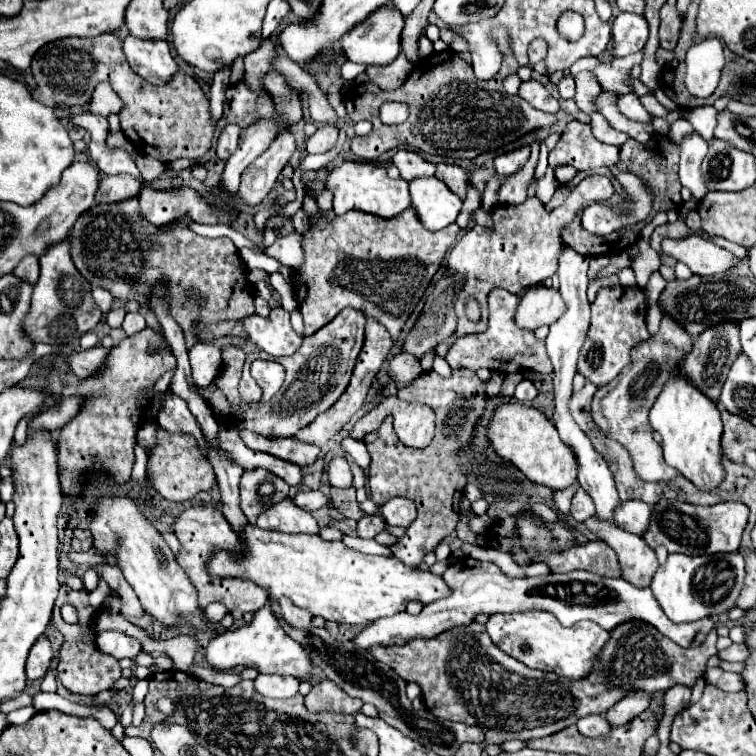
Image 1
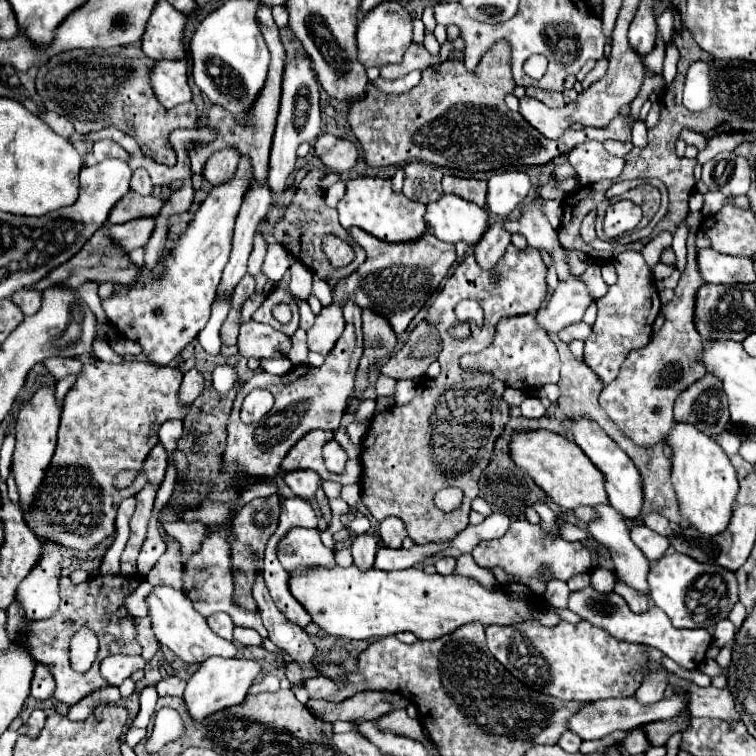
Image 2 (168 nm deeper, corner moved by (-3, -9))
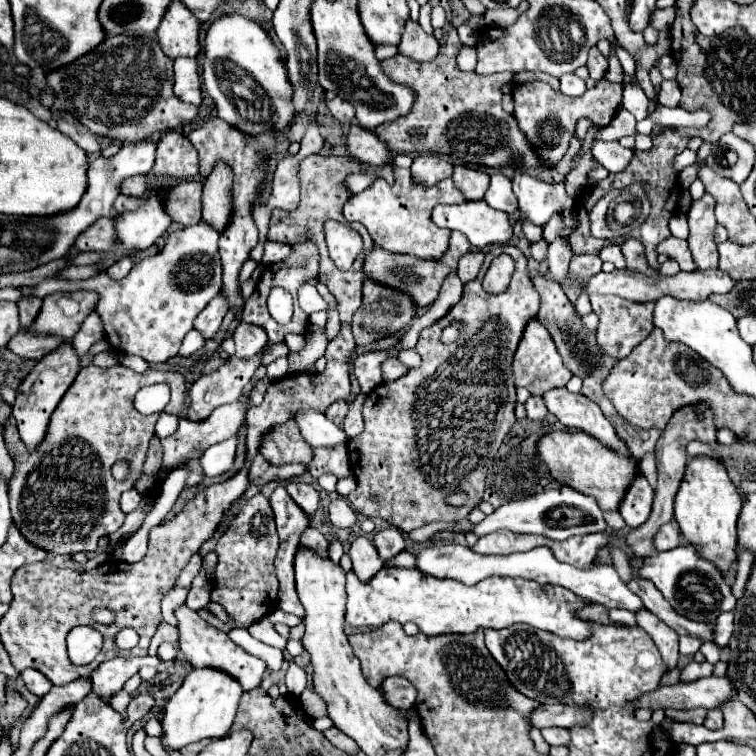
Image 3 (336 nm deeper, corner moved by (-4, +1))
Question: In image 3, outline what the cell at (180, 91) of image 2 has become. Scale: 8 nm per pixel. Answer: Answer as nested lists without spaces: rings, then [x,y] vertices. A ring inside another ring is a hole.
[[[178,57],[174,61],[174,93],[186,103],[202,105],[202,81],[198,75],[196,59]]]

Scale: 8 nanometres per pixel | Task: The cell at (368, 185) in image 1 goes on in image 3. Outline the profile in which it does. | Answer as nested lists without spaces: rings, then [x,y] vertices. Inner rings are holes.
[[[394,167],[394,175],[396,175],[394,185],[388,185],[380,177],[366,191],[352,195],[344,205],[346,221],[362,223],[368,229],[376,247],[386,249],[390,253],[412,255],[426,261],[442,259],[444,253],[448,251],[450,231],[436,227],[436,223],[432,221],[432,209],[442,203],[458,205],[464,201],[464,195],[460,193],[460,189],[454,185],[452,179],[444,179],[432,187],[424,187],[412,179],[410,169]]]

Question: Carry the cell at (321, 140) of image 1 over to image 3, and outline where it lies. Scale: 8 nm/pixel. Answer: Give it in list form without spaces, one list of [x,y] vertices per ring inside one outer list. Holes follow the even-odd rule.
[[[352,125],[348,133],[348,153],[356,157],[360,163],[384,167],[392,161],[390,149],[386,143],[382,143],[372,131],[362,129],[360,125]]]

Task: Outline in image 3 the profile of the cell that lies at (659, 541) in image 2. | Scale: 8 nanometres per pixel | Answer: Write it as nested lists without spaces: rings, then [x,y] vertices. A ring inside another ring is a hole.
[[[672,523],[662,525],[662,527],[660,527],[660,533],[656,533],[656,541],[654,541],[656,549],[658,549],[658,551],[670,551],[670,549],[678,547],[678,545],[680,545],[678,535],[680,535],[680,531],[678,531],[678,527],[674,527]]]

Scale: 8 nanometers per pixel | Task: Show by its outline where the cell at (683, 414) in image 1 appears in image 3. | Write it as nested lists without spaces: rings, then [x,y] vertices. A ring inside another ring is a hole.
[[[692,457],[688,461],[688,469],[684,475],[684,481],[678,489],[676,503],[674,503],[674,517],[676,523],[684,535],[684,539],[694,545],[698,555],[710,563],[716,565],[716,569],[726,575],[732,569],[732,563],[738,559],[736,557],[736,521],[742,509],[742,497],[728,477],[726,467],[708,457]]]

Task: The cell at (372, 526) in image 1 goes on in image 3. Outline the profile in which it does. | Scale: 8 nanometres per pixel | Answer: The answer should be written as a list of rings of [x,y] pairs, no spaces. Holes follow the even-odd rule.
[[[356,537],[356,541],[350,547],[350,559],[352,559],[352,571],[360,581],[370,581],[384,565],[380,561],[380,555],[376,553],[376,547],[368,537]]]

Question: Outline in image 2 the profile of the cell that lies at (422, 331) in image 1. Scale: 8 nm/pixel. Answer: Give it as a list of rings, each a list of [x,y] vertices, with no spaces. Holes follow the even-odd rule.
[[[421,321],[409,335],[409,341],[397,351],[379,371],[395,379],[421,381],[427,373],[427,367],[437,359],[441,351],[441,337],[437,327],[427,321]]]

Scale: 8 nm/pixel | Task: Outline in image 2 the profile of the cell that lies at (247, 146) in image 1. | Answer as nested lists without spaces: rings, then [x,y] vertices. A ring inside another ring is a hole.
[[[243,155],[233,179],[211,189],[195,213],[195,219],[173,245],[171,255],[163,259],[159,279],[143,287],[123,287],[119,293],[111,295],[111,299],[103,301],[107,319],[115,325],[115,329],[119,329],[119,333],[125,335],[125,339],[137,341],[149,361],[157,365],[169,365],[183,351],[183,347],[189,345],[191,339],[207,325],[223,267],[229,261],[233,227],[249,181],[251,157]],[[157,307],[161,309],[161,315],[155,315]]]

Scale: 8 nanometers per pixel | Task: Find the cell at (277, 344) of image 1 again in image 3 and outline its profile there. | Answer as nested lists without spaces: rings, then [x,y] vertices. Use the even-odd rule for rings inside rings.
[[[240,323],[234,329],[234,343],[236,343],[236,357],[248,359],[254,357],[264,345],[266,345],[268,337],[266,333],[258,327],[258,325],[248,325],[248,323]]]

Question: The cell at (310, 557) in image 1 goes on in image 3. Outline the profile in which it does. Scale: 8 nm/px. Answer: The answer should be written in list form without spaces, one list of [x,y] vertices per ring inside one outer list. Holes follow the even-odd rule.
[[[384,567],[370,583],[358,581],[350,571],[346,575],[346,593],[346,623],[352,627],[382,627],[388,621],[414,621],[424,635],[466,635],[478,629],[506,629],[514,623],[526,623],[576,641],[584,641],[592,635],[590,621],[578,619],[576,615],[576,609],[588,605],[584,599],[574,597],[572,591],[566,591],[564,587],[540,585],[528,579],[494,575],[468,587],[456,579],[424,577],[418,569]]]

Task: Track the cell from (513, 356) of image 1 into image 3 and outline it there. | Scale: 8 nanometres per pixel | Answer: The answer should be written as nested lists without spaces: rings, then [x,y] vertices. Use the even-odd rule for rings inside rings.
[[[532,319],[526,325],[524,337],[522,337],[522,341],[518,345],[518,351],[514,355],[514,379],[516,379],[516,385],[518,387],[526,387],[532,395],[542,397],[548,389],[566,387],[566,383],[570,381],[570,377],[572,377],[572,373],[564,367],[562,357],[556,351],[552,337],[548,337],[544,325],[540,325],[538,319]]]

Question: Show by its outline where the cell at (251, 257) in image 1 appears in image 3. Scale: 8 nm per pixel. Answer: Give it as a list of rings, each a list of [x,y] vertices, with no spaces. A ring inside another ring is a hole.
[[[190,331],[186,337],[184,337],[184,341],[182,341],[182,347],[180,347],[180,351],[178,351],[178,357],[182,357],[182,359],[188,359],[188,357],[192,357],[200,347],[204,347],[204,337],[198,333],[198,331]]]

